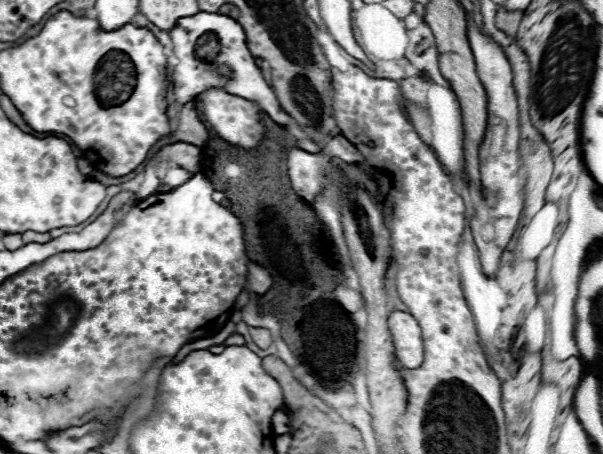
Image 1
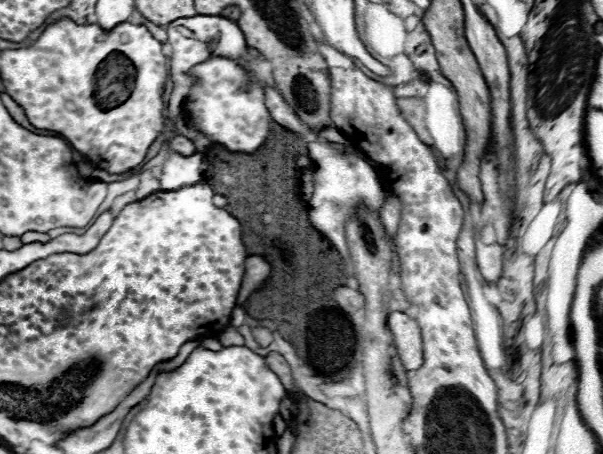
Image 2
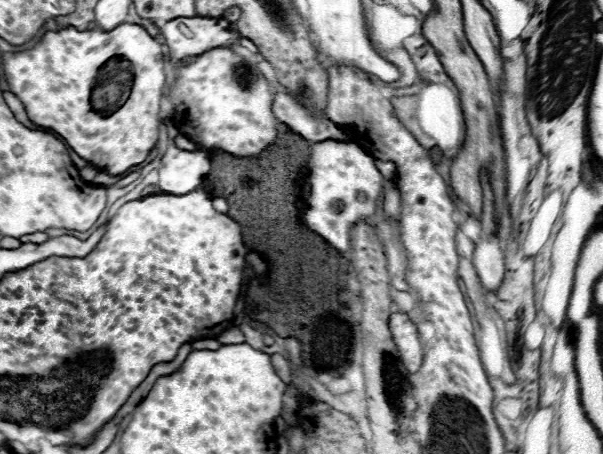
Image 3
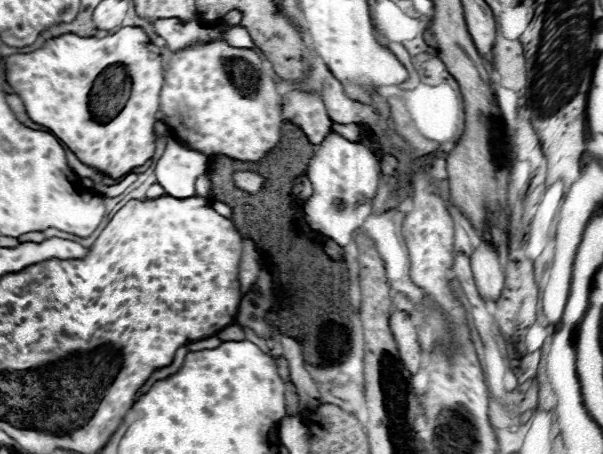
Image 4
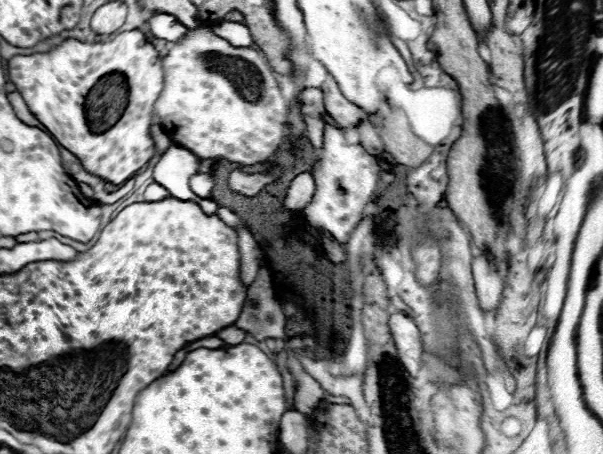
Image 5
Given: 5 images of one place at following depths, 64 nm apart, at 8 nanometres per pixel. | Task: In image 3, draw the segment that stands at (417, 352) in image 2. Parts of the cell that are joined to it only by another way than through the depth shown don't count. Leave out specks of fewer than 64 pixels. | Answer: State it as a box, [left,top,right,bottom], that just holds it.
[390,312,422,372]

